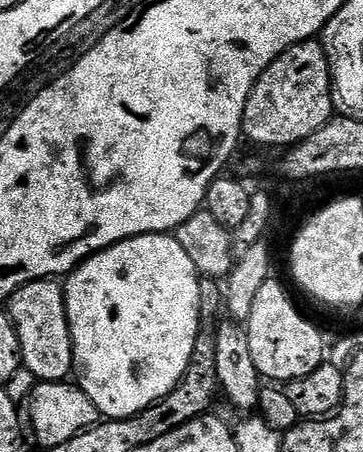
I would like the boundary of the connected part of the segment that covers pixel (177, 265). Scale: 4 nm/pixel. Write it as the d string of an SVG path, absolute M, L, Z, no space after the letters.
M169 232L163 234L140 234L134 238L125 238L121 242L116 242L114 246L108 246L107 249L99 250L90 258L86 258L76 270L72 271L64 279L67 320L69 321L71 340L73 341L75 378L80 385L81 391L95 404L98 415L109 420L134 418L139 412L143 412L149 406L154 406L156 402L160 402L162 398L171 394L174 388L181 383L182 378L189 371L189 361L193 355L197 335L202 333L203 330L201 309L199 308L200 283L201 278L195 264L191 264L191 259L187 256L187 252L183 252L179 240Z

